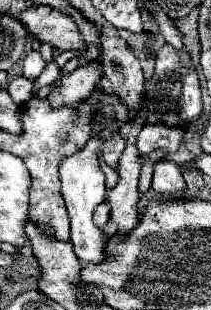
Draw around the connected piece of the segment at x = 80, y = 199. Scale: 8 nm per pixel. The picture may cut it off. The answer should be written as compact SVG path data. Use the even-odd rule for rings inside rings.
M92 135L88 139L88 143L76 155L64 159L64 163L60 165L62 197L66 201L68 215L70 215L70 241L74 245L74 253L84 263L102 263L106 259L104 255L106 255L106 243L108 243L104 231L98 225L94 225L94 221L92 221L92 213L94 213L96 205L106 201L104 173L98 167L98 153L100 153L98 145L100 145L100 139Z

